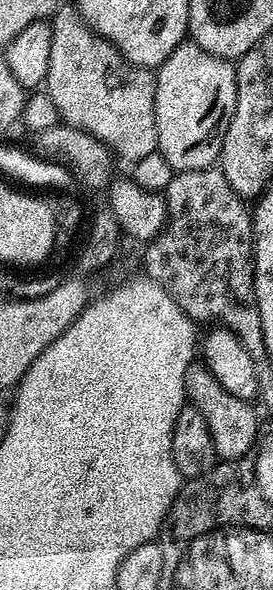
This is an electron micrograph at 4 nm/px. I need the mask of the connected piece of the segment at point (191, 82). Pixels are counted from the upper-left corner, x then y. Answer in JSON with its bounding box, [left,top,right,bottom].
[154,41,236,172]

